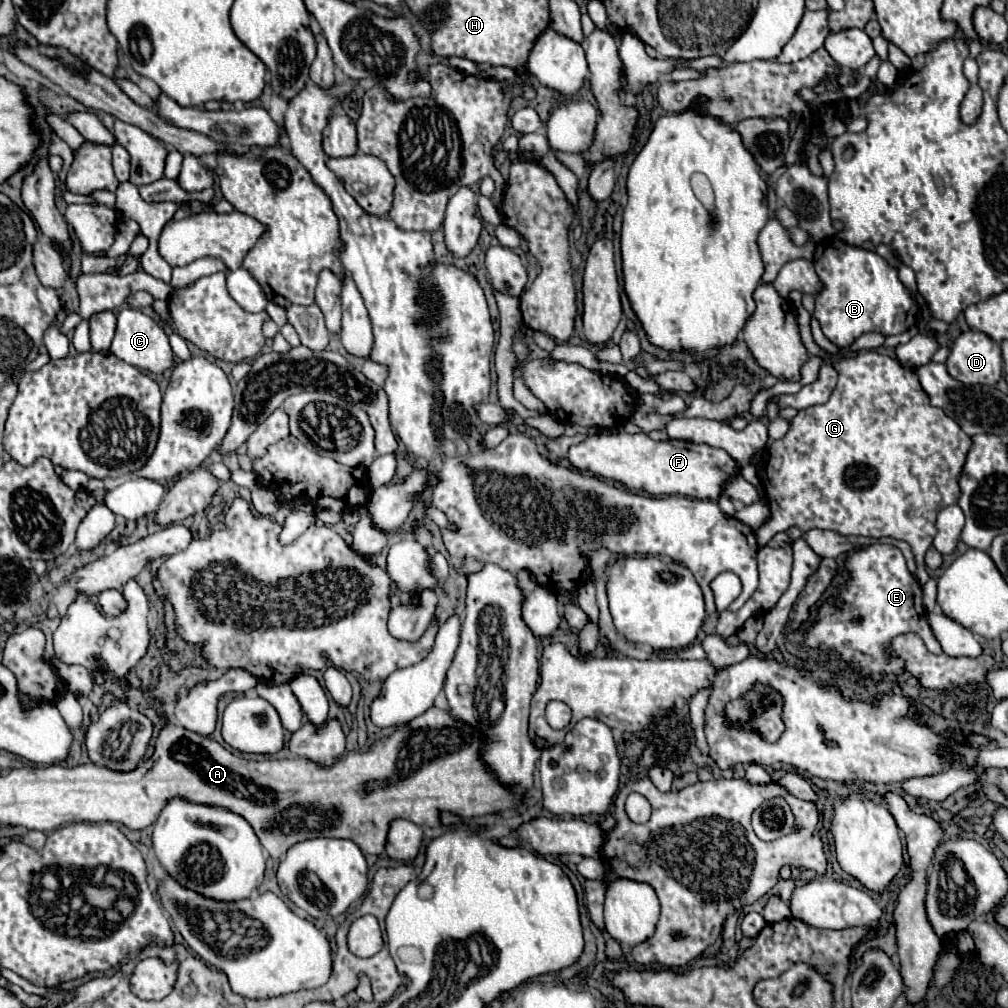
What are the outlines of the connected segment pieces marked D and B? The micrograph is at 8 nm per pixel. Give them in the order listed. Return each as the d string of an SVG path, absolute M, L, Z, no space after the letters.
M963 332L955 340L945 366L959 382L993 386L1003 370L1001 346L983 332Z
M825 238L823 242L817 244L815 248L815 270L817 276L823 282L823 290L815 298L815 318L821 324L823 334L839 348L847 348L857 340L859 336L867 332L879 332L883 336L891 334L901 334L915 326L917 322L917 302L911 296L911 292L901 284L897 270L891 268L879 254L871 250L863 250L857 246L849 246L839 238Z

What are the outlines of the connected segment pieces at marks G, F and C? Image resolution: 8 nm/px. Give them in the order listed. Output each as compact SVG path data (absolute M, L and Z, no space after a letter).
M875 350L859 352L833 360L839 372L831 398L821 406L799 410L791 420L789 432L771 444L765 452L765 500L771 518L757 530L757 542L765 546L777 532L799 526L803 532L811 528L833 530L843 536L891 536L905 540L917 556L917 580L929 580L923 556L935 538L937 514L959 500L959 474L971 448L971 436L963 434L953 418L927 402L927 394L919 386L915 370L901 366L895 358Z
M595 434L585 442L569 448L571 464L585 472L589 470L595 476L621 482L629 490L647 492L651 496L661 494L681 494L689 498L719 500L723 484L739 474L739 464L719 448L707 444L693 444L683 440L663 440L655 442L647 434Z
M125 306L119 314L117 314L117 330L115 330L115 338L111 344L111 352L125 360L131 366L137 366L141 370L149 370L155 374L161 374L163 370L173 366L173 352L169 346L169 338L163 332L163 328L151 320L149 316L145 316L141 310L135 310L131 306Z

